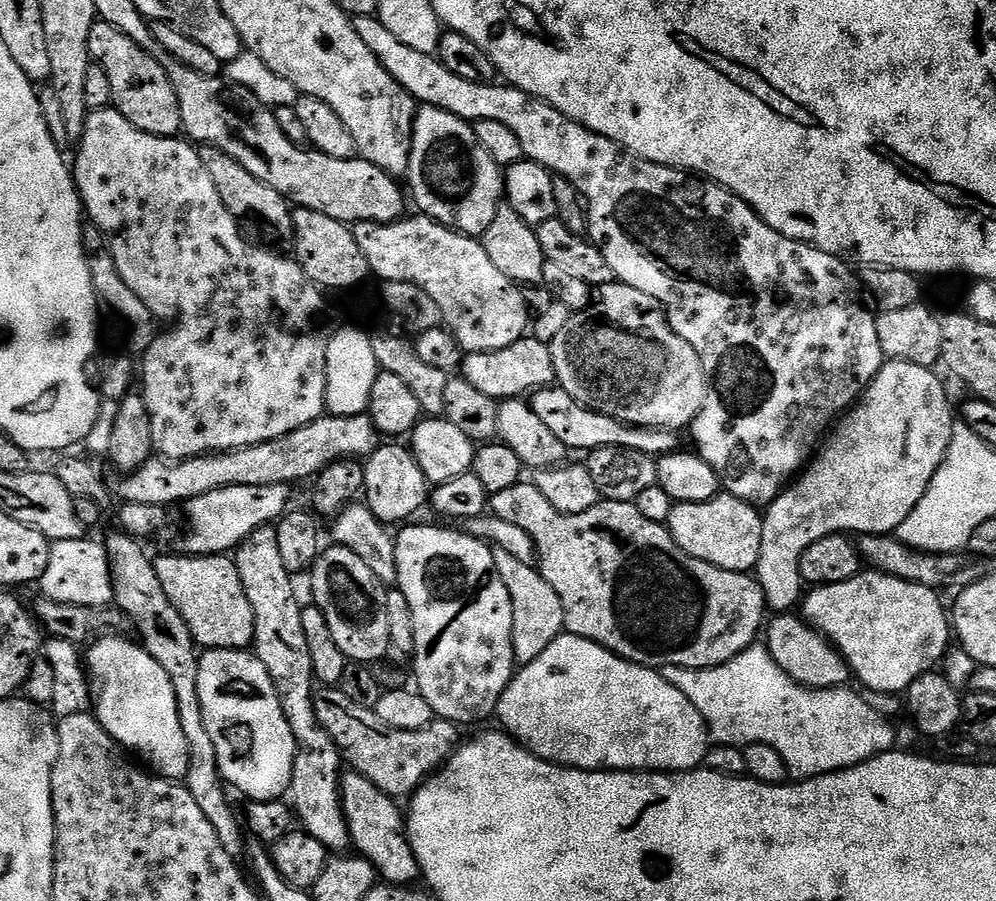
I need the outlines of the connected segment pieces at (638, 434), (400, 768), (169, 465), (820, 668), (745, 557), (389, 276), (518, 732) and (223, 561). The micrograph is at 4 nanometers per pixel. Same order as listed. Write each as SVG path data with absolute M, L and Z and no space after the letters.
M558 386L537 388L531 393L530 403L534 414L542 418L542 423L549 428L568 447L569 450L576 448L581 454L594 451L602 446L622 446L630 450L642 450L647 456L669 456L671 452L681 451L682 444L675 431L671 428L633 428L631 424L623 424L621 420L610 418L601 412L595 412L584 408L577 400L570 398L566 390Z
M336 686L321 687L315 697L318 722L326 726L330 738L340 747L343 759L347 763L349 760L355 771L393 798L411 797L433 772L443 768L462 740L457 725L439 718L433 718L422 730L394 730L394 726L386 726L373 709L350 702Z
M325 414L319 416L314 422L286 434L282 438L274 438L270 442L262 442L254 446L236 448L232 452L221 452L207 456L195 456L189 460L165 460L153 458L145 462L135 472L127 473L117 488L115 495L126 504L172 504L183 505L185 502L198 498L202 494L210 494L210 490L229 488L230 486L274 486L275 484L286 484L295 486L299 480L311 481L319 476L322 470L326 470L334 462L349 458L367 458L376 451L378 447L378 433L372 417L363 416L334 416Z
M773 615L767 621L766 636L767 632L766 647L774 662L778 662L778 666L804 688L843 688L849 683L847 680L853 679L852 669L835 644L799 615Z
M721 494L706 502L673 503L666 527L690 558L702 558L702 562L722 570L751 573L762 550L763 525L761 513L753 505L737 496Z
M415 215L389 224L380 224L377 220L361 220L352 228L369 269L375 275L377 272L381 281L410 283L428 294L430 299L437 303L439 319L448 331L456 335L465 353L506 350L506 346L514 346L514 342L525 339L530 328L530 305L525 293L513 284L510 278L506 278L502 270L494 267L494 262L490 262L483 243L479 239L453 232L445 224L439 224L429 216Z
M561 634L557 640L550 642L550 646L546 646L546 650L542 650L542 654L538 654L538 658L534 658L534 662L523 665L513 675L500 699L498 720L504 723L501 724L503 731L507 732L513 740L520 741L528 751L540 757L541 760L548 760L552 764L562 764L565 768L583 768L585 772L603 772L605 770L609 772L638 772L641 770L691 772L703 765L710 747L708 727L704 725L702 714L698 714L694 702L690 702L690 698L686 698L686 694L682 694L682 690L678 690L673 684L666 682L666 678L657 669L633 664L632 661L623 660L616 653L609 652L600 644L590 642L581 636L567 634Z
M228 554L214 556L159 556L155 557L158 580L166 590L166 596L182 614L186 626L201 649L247 649L256 638L254 610L250 598L238 578L238 566Z

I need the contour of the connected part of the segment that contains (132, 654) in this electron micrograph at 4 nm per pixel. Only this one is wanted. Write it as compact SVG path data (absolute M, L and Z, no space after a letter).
M104 634L87 649L86 667L92 681L94 715L121 748L140 752L139 759L145 765L152 764L148 766L155 775L183 781L190 766L190 746L178 718L178 698L174 696L172 679L154 662L143 643L126 637Z

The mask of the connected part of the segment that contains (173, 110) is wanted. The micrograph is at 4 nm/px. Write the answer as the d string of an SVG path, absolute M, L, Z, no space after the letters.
M97 22L90 30L88 54L102 70L106 70L106 78L110 78L111 107L146 134L173 138L181 135L178 94L174 94L174 86L166 70L162 70L160 63L146 54L138 42L126 38L126 34L114 26Z

